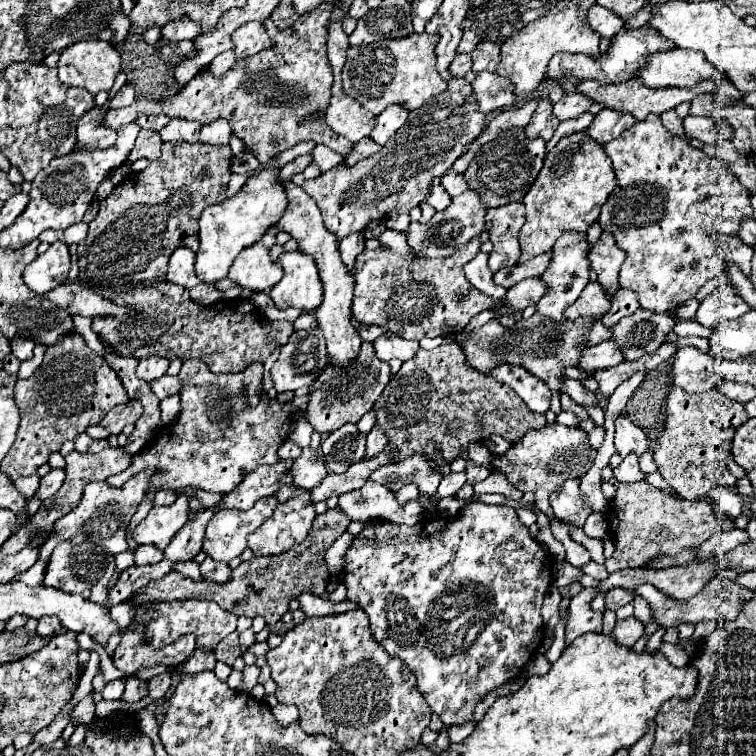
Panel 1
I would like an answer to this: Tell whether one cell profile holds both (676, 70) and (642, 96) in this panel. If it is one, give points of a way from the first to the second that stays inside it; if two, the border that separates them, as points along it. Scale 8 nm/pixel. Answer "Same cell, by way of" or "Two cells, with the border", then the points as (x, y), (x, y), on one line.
Two cells, with the border (635, 78), (641, 80), (649, 88), (693, 87), (701, 82), (701, 80), (713, 79), (718, 83), (715, 93)

